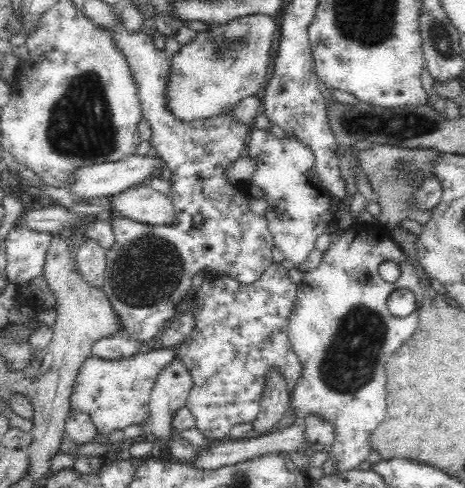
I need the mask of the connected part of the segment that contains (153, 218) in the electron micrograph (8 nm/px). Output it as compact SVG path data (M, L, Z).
M148 183L114 195L111 204L117 215L153 228L170 226L175 222L175 208L171 197L153 190Z

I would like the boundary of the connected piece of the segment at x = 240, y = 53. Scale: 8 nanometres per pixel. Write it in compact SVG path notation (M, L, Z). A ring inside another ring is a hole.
M252 14L240 16L221 25L206 26L206 30L197 32L188 44L182 45L172 56L169 66L168 82L165 84L165 105L174 119L186 124L200 123L203 119L224 115L235 108L247 96L259 96L266 82L266 68L270 62L270 46L276 34L276 22L271 16Z

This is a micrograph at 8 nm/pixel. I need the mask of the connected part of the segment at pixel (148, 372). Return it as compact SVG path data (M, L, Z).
M176 347L150 349L118 360L106 360L90 355L77 364L78 372L72 387L69 408L87 414L100 436L114 430L125 430L132 424L143 425L147 404L156 378L175 358Z

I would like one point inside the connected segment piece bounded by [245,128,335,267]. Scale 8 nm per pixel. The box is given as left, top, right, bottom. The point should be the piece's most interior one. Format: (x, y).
(298, 211)

